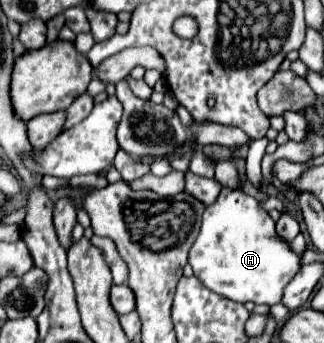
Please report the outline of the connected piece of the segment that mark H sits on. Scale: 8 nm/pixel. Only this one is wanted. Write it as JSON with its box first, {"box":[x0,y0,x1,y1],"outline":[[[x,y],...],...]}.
{"box":[190,187,302,307],"outline":[[[224,187],[220,199],[204,211],[200,235],[190,249],[190,265],[194,275],[218,295],[238,303],[252,301],[254,305],[272,307],[282,301],[284,287],[300,271],[302,255],[278,237],[274,219],[254,197]]]}

